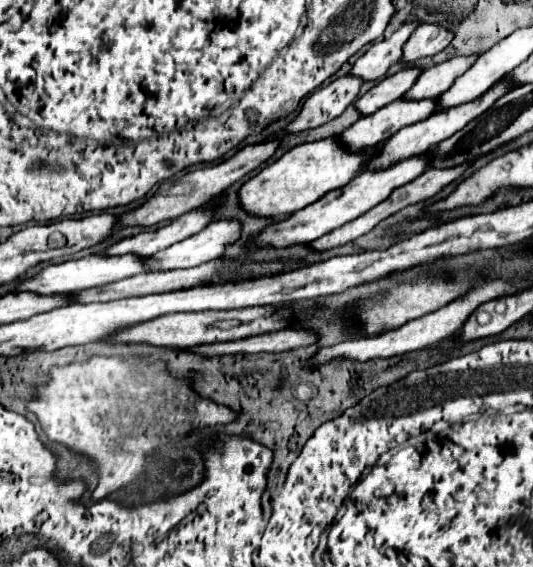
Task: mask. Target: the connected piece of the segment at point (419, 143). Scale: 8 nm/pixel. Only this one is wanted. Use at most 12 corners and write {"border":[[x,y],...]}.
{"border":[[497,80],[467,104],[433,112],[383,142],[367,170],[427,152],[515,84]]}

